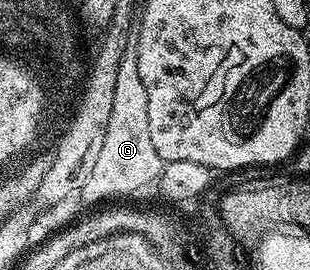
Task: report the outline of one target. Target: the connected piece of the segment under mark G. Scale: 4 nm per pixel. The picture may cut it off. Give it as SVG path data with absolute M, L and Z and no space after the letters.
M129 36L124 56L116 74L114 100L110 108L110 119L106 126L102 149L90 170L90 176L81 183L78 196L86 204L94 204L104 198L128 196L150 185L164 169L164 163L154 144L151 143L149 116L147 115L146 88L138 73L137 36Z

